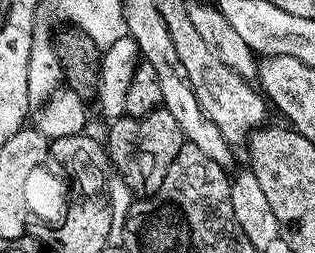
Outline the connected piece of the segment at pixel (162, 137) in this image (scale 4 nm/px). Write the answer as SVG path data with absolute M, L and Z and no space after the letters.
M164 109L153 111L142 119L115 119L109 124L104 139L104 146L111 160L116 161L117 174L138 197L151 195L156 193L156 189L160 189L168 168L172 166L172 161L176 153L180 153L184 142L180 125L176 125L172 113Z

